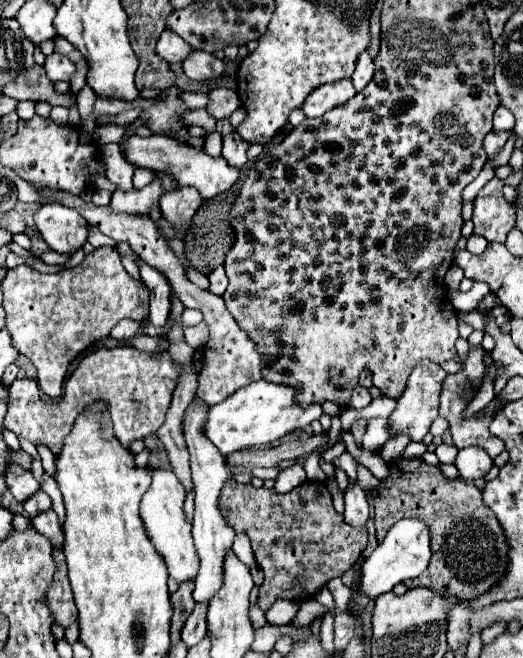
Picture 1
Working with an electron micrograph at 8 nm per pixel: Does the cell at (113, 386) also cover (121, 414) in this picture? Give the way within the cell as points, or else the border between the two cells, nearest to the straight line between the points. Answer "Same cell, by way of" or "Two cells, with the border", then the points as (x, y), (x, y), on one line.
Same cell, by way of (120, 414)

